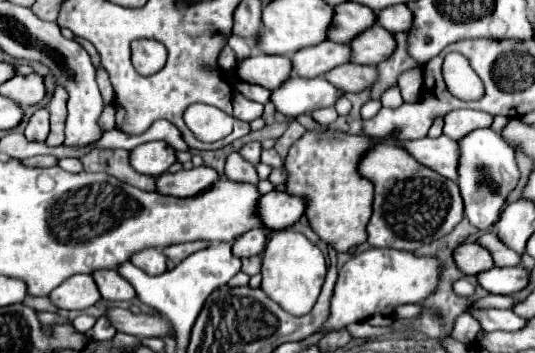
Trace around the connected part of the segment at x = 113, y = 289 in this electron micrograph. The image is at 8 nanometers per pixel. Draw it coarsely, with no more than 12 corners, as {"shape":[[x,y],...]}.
{"shape":[[100,270],[94,280],[108,302],[132,300],[132,284],[116,270]]}

